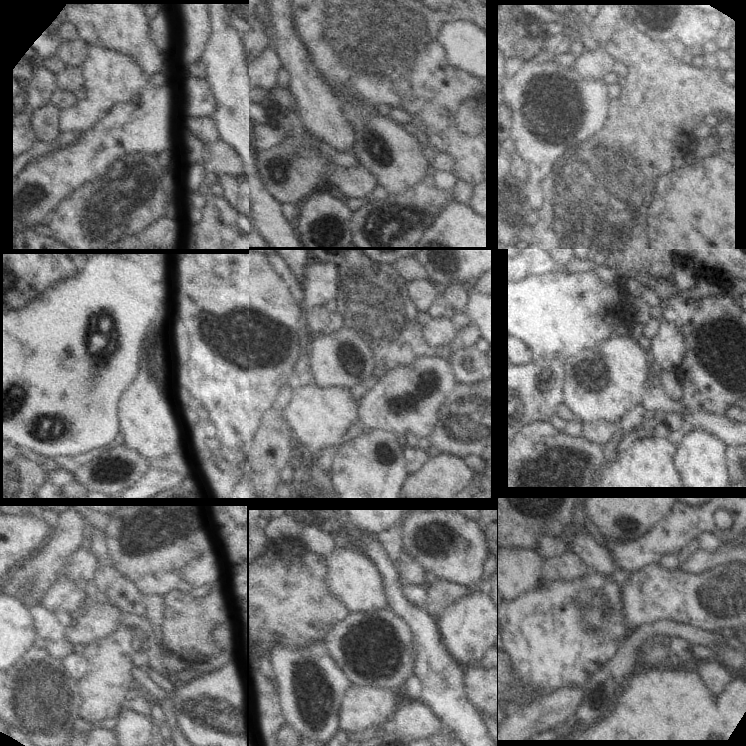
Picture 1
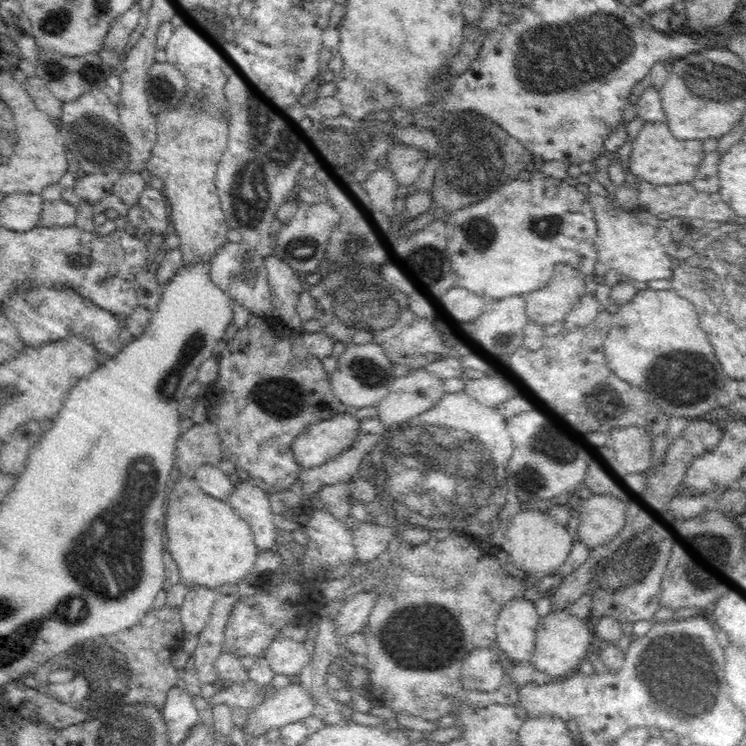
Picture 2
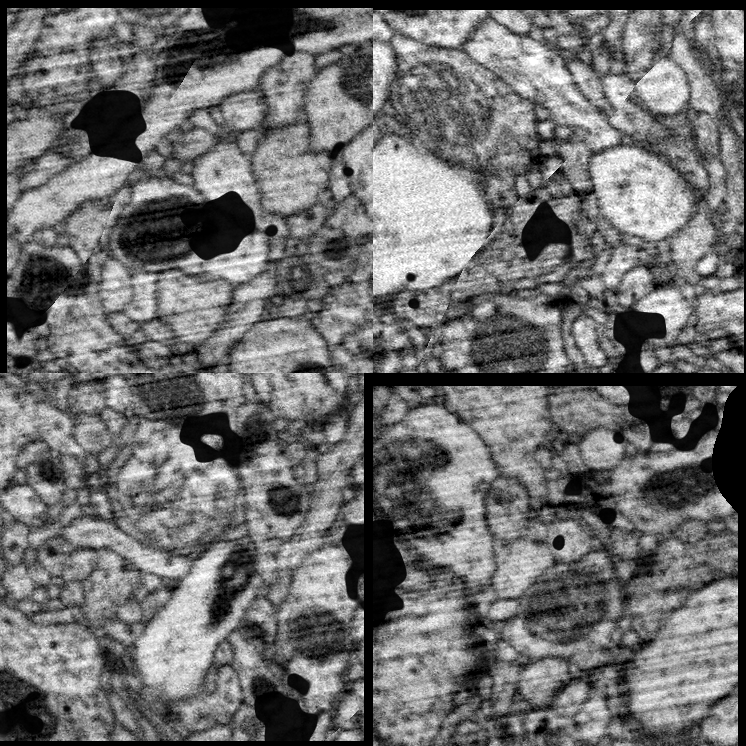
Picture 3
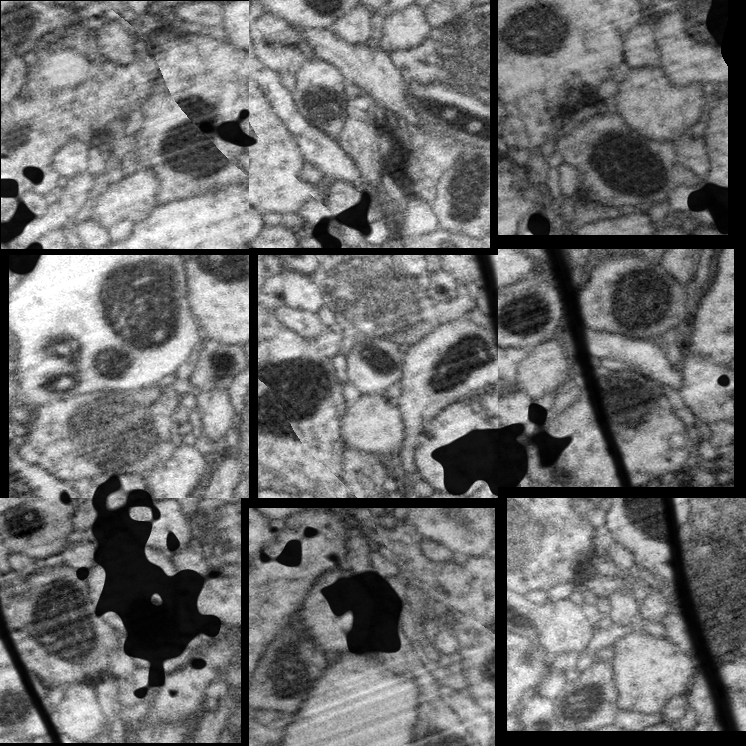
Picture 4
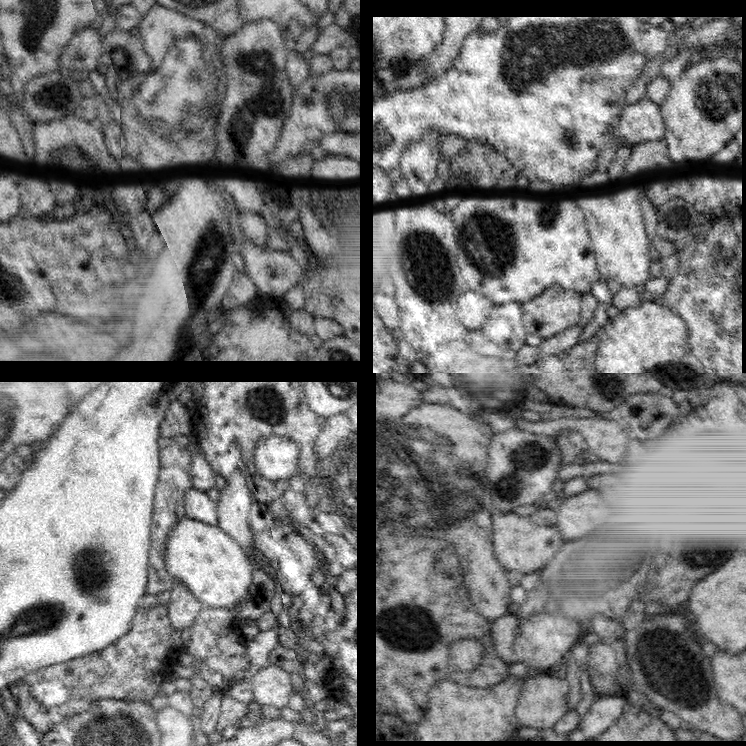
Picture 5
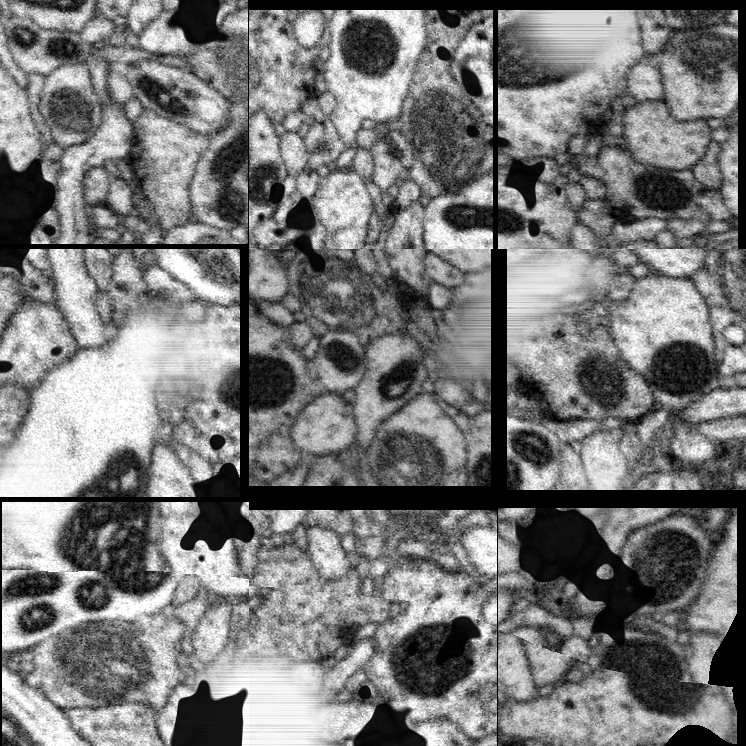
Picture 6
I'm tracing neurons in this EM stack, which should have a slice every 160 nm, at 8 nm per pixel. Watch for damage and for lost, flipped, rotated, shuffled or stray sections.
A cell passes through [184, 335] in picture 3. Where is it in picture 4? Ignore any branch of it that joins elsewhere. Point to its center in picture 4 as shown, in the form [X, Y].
[38, 528]

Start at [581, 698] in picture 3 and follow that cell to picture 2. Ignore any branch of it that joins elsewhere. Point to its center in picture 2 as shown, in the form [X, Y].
[542, 736]

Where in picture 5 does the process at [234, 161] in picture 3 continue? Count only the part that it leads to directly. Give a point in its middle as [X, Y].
[614, 217]

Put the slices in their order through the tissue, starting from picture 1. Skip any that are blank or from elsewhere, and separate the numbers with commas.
1, 4, 6, 2, 5, 3

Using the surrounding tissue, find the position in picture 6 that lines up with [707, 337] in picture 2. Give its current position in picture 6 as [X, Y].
[710, 334]

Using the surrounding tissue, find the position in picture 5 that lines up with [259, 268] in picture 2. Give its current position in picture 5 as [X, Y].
[246, 223]

